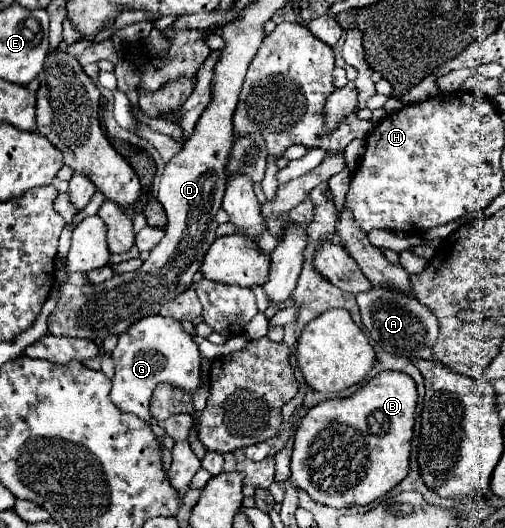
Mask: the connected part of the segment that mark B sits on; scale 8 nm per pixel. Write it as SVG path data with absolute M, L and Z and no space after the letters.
M382 371L352 397L330 399L310 409L296 431L290 483L328 507L368 505L408 475L416 409L416 383L400 371Z

